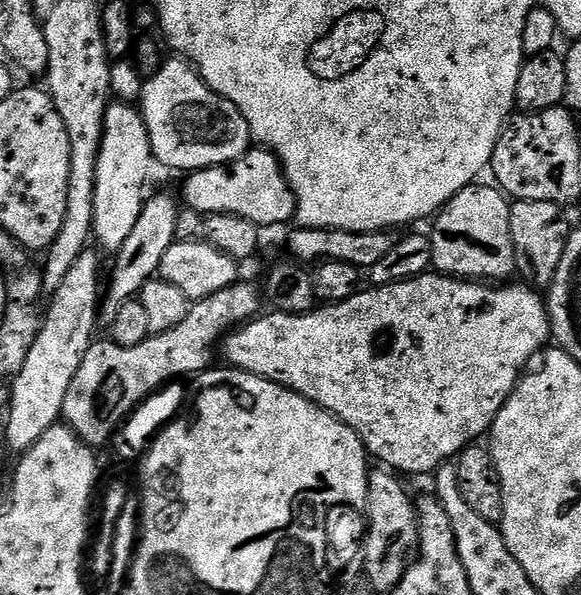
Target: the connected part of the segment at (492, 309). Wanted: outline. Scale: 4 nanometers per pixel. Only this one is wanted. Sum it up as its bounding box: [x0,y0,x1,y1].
[224,272,551,476]

